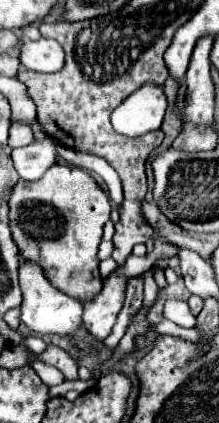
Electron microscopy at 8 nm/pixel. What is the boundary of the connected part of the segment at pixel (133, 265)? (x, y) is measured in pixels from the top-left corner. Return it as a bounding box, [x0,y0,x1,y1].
[83,238,179,340]

